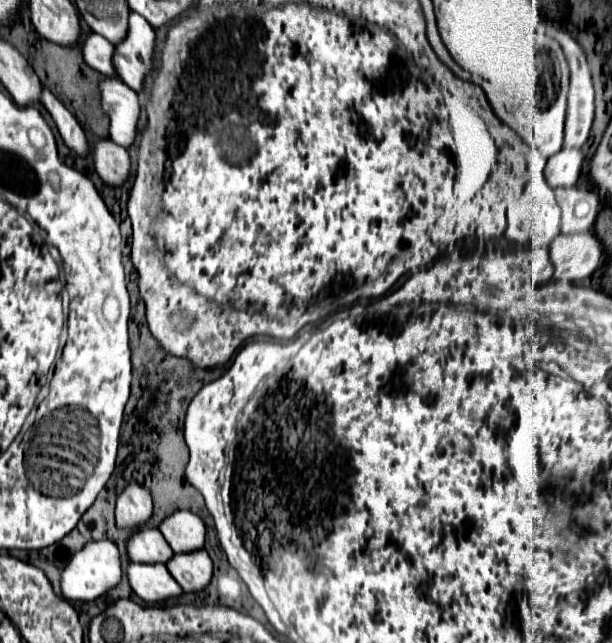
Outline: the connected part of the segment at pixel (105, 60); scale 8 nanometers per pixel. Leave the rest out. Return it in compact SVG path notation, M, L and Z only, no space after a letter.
M87 34L83 40L81 40L81 50L83 50L83 58L85 62L105 74L105 76L117 76L115 72L115 66L113 66L113 54L115 54L115 46L105 40L103 36L99 34Z

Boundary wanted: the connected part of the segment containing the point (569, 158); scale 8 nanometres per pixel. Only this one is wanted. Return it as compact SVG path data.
M563 148L547 160L545 180L551 188L571 188L581 174L583 154L577 148Z

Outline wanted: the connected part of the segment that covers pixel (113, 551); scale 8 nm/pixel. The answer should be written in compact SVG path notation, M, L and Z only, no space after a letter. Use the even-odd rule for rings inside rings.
M99 540L99 542L89 542L79 550L71 562L67 562L65 570L61 572L61 590L67 600L95 600L115 588L123 578L123 568L121 568L121 556L119 550L113 542L109 540Z

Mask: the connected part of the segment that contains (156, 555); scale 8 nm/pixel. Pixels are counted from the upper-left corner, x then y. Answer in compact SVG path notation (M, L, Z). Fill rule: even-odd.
M157 528L137 530L127 542L127 550L131 560L141 564L165 564L171 560L171 554L175 554Z

